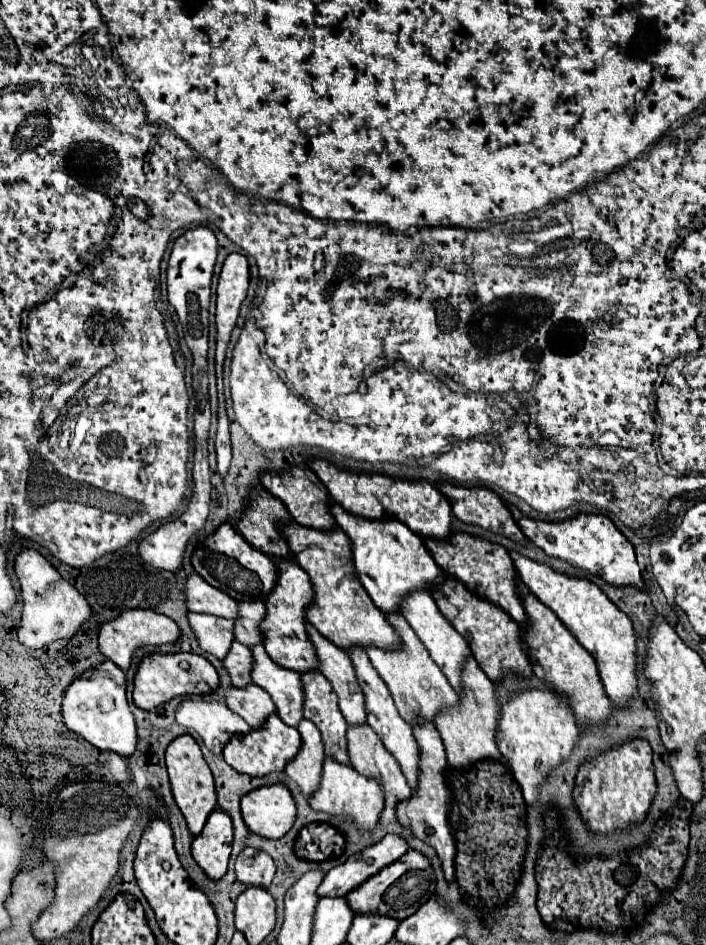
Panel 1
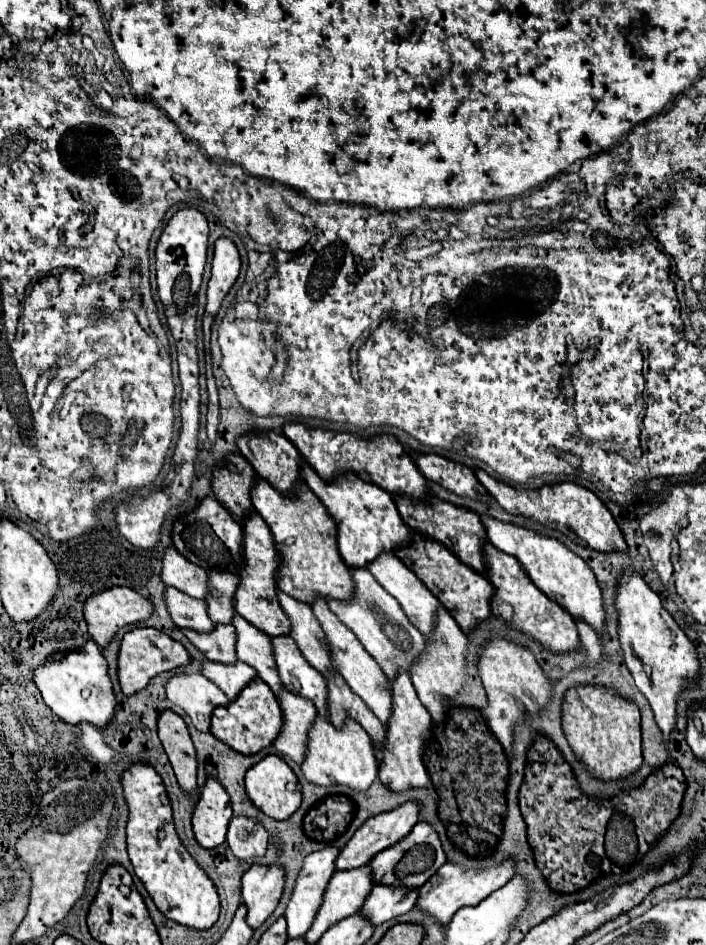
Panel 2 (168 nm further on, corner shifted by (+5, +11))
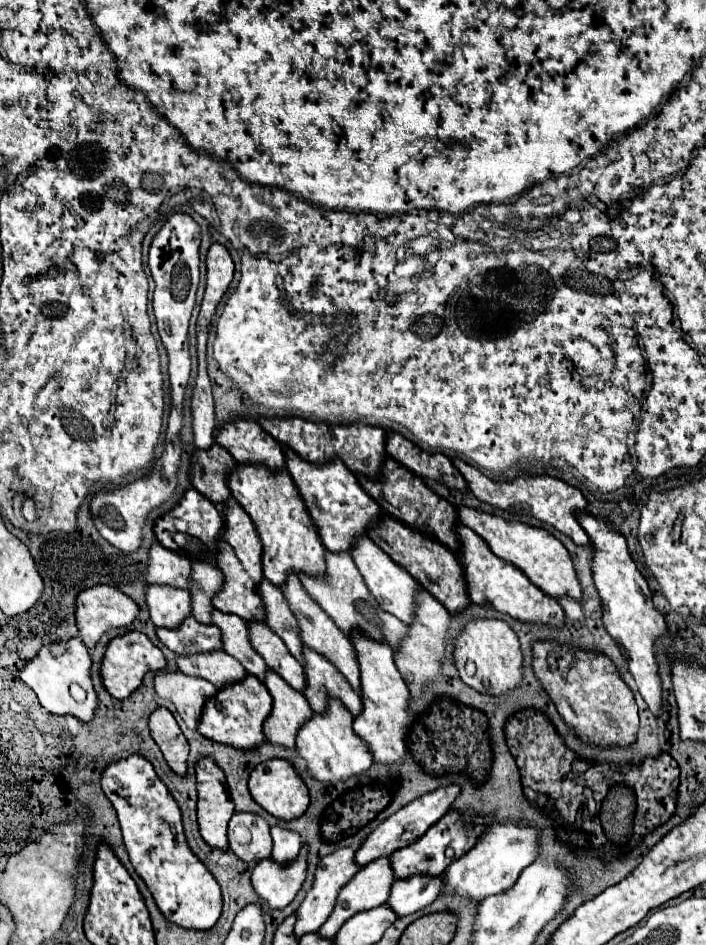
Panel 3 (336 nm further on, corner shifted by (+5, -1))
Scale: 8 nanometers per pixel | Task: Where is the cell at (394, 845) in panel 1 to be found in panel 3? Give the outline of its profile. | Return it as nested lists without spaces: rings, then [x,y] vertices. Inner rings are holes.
[[[450,784],[450,786],[444,786],[444,788],[438,788],[438,790],[432,790],[428,794],[422,794],[420,798],[416,798],[414,802],[406,804],[402,810],[398,810],[396,814],[392,814],[390,818],[386,818],[366,840],[364,844],[360,846],[360,850],[356,852],[356,862],[360,866],[366,866],[370,864],[372,860],[380,858],[380,856],[390,856],[392,852],[404,848],[404,846],[410,846],[412,842],[416,842],[420,836],[424,836],[424,832],[436,824],[452,806],[452,802],[458,798],[460,794],[460,786],[456,784]]]

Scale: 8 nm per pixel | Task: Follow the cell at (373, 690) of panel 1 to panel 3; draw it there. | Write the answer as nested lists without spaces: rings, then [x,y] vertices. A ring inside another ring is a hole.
[[[288,574],[286,582],[280,586],[292,614],[296,616],[298,620],[298,630],[300,630],[300,638],[306,646],[310,646],[312,650],[316,650],[318,654],[326,656],[328,660],[332,660],[332,664],[346,676],[346,680],[354,686],[354,690],[358,692],[358,686],[360,686],[360,668],[358,668],[358,662],[356,662],[356,652],[354,652],[354,646],[350,642],[350,638],[332,622],[332,618],[306,594],[306,590],[302,588],[300,580],[296,574]]]

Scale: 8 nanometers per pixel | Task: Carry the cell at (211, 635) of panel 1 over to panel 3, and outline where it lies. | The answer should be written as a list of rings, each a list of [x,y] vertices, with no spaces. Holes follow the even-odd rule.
[[[148,584],[146,586],[146,604],[150,610],[150,620],[158,628],[176,628],[176,626],[180,626],[184,616],[190,616],[190,592],[174,588],[174,586]]]

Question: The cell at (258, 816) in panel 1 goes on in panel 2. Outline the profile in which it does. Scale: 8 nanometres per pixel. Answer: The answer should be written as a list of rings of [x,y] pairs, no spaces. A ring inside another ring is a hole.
[[[274,754],[262,758],[256,766],[252,766],[248,770],[248,774],[246,774],[246,794],[258,810],[262,810],[266,816],[270,816],[274,820],[290,818],[302,802],[300,784],[296,780],[294,772],[288,768],[288,764],[282,758],[278,758]]]

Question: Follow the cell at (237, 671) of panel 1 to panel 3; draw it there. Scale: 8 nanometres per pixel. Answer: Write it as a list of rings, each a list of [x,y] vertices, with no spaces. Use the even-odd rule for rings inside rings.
[[[184,618],[174,630],[156,628],[160,642],[176,654],[200,654],[220,650],[220,630],[214,624],[200,624],[198,620]]]

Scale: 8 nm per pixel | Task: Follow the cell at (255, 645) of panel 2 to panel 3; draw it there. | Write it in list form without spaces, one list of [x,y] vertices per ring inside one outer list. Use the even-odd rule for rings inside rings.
[[[212,610],[212,624],[222,632],[222,650],[232,654],[246,672],[254,674],[258,680],[264,680],[266,662],[262,656],[250,646],[248,640],[248,624],[236,614],[224,614],[220,610]]]

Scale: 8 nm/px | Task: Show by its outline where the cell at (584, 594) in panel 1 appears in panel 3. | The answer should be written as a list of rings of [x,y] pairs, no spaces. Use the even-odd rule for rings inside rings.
[[[458,506],[456,514],[458,514],[458,520],[464,526],[472,528],[478,536],[484,538],[484,542],[490,546],[490,550],[498,558],[502,558],[502,560],[514,564],[516,568],[520,568],[548,596],[552,596],[552,598],[570,596],[574,600],[582,598],[580,584],[578,584],[578,578],[576,578],[576,570],[572,566],[570,554],[564,548],[564,544],[558,538],[554,538],[550,532],[546,532],[544,528],[524,524],[524,522],[504,520],[504,518],[498,518],[498,516],[468,508],[468,506]]]

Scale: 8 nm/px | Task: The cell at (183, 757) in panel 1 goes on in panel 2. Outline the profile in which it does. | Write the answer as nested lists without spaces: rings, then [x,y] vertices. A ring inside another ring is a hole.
[[[170,710],[162,712],[158,718],[158,736],[174,768],[180,788],[188,796],[196,796],[198,794],[198,786],[196,786],[198,762],[196,762],[196,750],[184,720]]]

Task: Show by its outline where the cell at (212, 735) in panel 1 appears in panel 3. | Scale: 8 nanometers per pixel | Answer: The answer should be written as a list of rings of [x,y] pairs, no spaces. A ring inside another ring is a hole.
[[[164,672],[154,678],[154,690],[176,706],[190,730],[196,730],[204,702],[216,694],[218,688],[204,678],[188,676],[184,672]]]

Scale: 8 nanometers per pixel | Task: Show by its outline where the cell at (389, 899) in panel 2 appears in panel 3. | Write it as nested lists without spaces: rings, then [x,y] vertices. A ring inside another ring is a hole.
[[[414,874],[412,878],[396,880],[392,886],[392,894],[388,904],[398,916],[408,916],[422,906],[432,904],[444,886],[444,874],[440,878],[432,878],[426,874]]]

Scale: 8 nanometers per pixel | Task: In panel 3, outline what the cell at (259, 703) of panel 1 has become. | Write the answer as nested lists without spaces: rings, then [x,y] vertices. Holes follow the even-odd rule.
[[[222,650],[176,656],[176,666],[184,670],[184,674],[196,674],[200,678],[208,678],[208,682],[212,682],[216,688],[222,688],[224,684],[232,684],[236,680],[240,682],[246,676],[242,664]]]

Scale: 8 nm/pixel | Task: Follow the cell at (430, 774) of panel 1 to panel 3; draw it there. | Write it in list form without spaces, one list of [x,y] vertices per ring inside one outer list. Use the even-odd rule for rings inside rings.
[[[352,630],[350,640],[356,650],[360,666],[360,698],[362,698],[362,712],[354,718],[352,728],[356,734],[360,734],[364,742],[368,742],[374,754],[374,762],[378,764],[402,762],[406,758],[404,734],[408,732],[412,716],[408,712],[410,692],[394,666],[394,652],[388,644],[372,640],[360,630]]]

